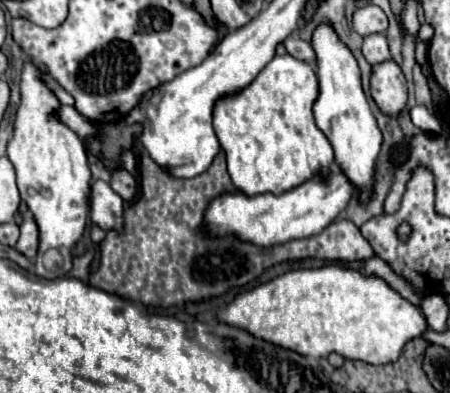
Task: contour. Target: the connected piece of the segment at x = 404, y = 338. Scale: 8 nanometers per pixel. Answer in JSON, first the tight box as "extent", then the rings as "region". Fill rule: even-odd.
{"extent":[217,265,429,365],"region":[[[341,265],[289,271],[237,295],[217,317],[263,341],[293,349],[301,355],[319,359],[329,353],[339,353],[345,359],[359,359],[371,365],[397,361],[401,349],[429,329],[421,309],[403,299],[385,279],[363,275],[357,269]]]}

